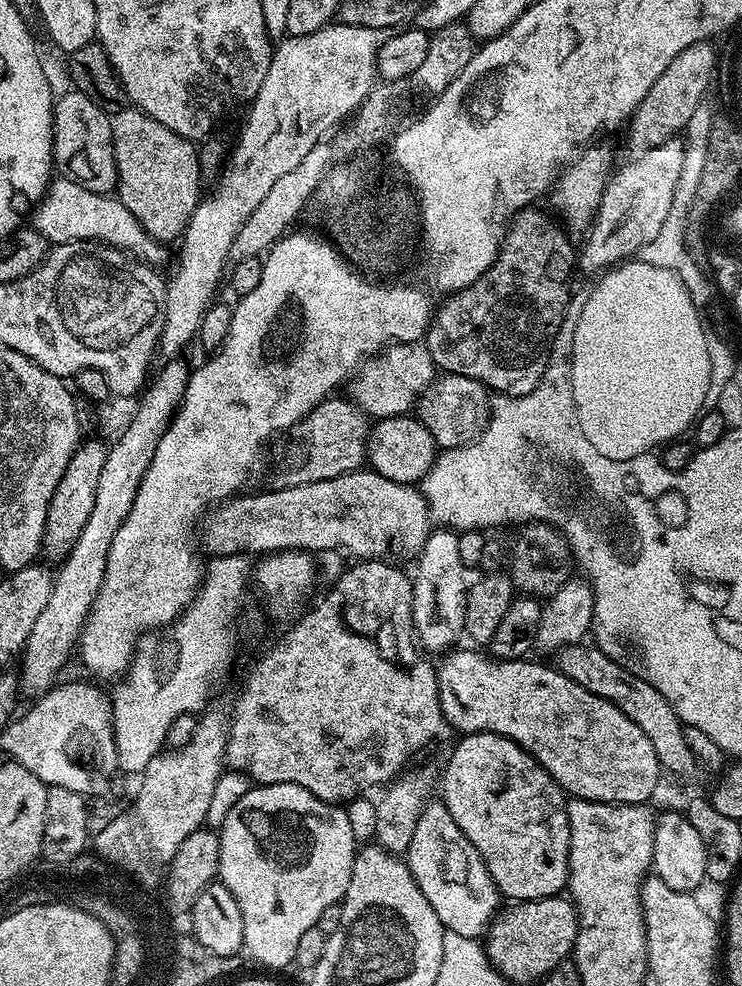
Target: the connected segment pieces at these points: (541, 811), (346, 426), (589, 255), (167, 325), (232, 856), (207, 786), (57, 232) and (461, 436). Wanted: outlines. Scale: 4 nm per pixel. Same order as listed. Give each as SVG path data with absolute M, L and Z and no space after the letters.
M490 732L464 734L459 739L444 768L442 803L450 810L450 818L458 822L458 830L466 834L486 862L486 870L501 897L508 899L509 896L509 901L519 902L561 895L568 886L570 846L566 793L552 780L551 774L514 741Z
M329 398L314 406L314 410L310 410L310 414L306 414L287 437L288 445L276 464L276 473L270 482L273 489L325 482L365 467L370 431L369 417L351 399L336 399Z
M673 138L639 153L633 164L626 164L615 169L614 175L604 186L600 199L600 209L592 220L592 227L583 237L584 245L578 248L578 264L588 272L603 273L613 266L635 257L642 246L654 241L662 230L674 190L682 169L684 141Z
M333 22L327 24L324 28L314 30L314 34L306 34L305 36L285 35L283 39L273 47L270 70L266 70L266 78L262 81L262 86L258 90L258 94L250 102L250 107L247 109L247 111L249 110L248 117L244 120L244 129L241 130L240 137L237 138L236 145L232 148L232 157L230 157L229 160L227 157L226 163L219 173L219 175L221 174L220 181L217 182L216 189L212 192L212 200L208 200L208 198L201 199L194 210L194 214L190 218L190 222L184 228L183 236L181 236L178 241L178 247L180 247L180 265L173 270L172 277L167 277L166 280L166 291L164 294L164 325L162 326L162 334L160 335L160 343L158 345L158 352L161 357L163 355L164 358L179 357L181 355L180 351L182 351L191 340L193 343L193 341L197 339L200 327L202 326L202 318L206 314L206 310L214 302L214 296L212 296L212 294L215 292L216 286L220 282L220 274L223 270L225 273L226 265L229 263L228 255L230 254L230 246L234 242L234 236L238 234L238 230L242 230L242 222L246 222L246 218L250 218L250 214L254 214L254 210L258 210L258 205L262 203L262 198L266 198L266 194L270 194L270 189L274 187L274 182L278 182L278 178L282 178L282 174L290 174L290 170L294 170L294 166L298 166L298 162L302 162L302 158L306 158L306 154L310 154L310 150L314 150L316 144L325 139L325 137L327 137L337 126L343 125L345 121L355 113L363 100L370 95L378 80L378 73L376 70L376 49L380 47L381 43L382 36L379 31L366 29L360 25Z
M262 784L249 787L242 798L230 809L230 814L222 822L218 830L220 838L220 871L218 873L219 883L234 894L234 902L238 902L238 910L242 910L242 926L244 927L244 948L260 964L265 964L265 969L276 970L272 968L284 968L287 964L291 965L296 958L298 950L298 941L306 930L315 928L322 910L327 910L329 906L341 903L346 894L346 886L350 886L350 874L354 870L354 858L358 851L358 843L352 830L350 830L350 820L346 811L341 805L331 804L306 790L297 784Z
M215 706L209 707L197 719L194 738L181 748L161 750L139 777L140 789L134 805L145 815L146 821L154 823L154 839L161 856L173 856L176 843L182 844L207 821L214 786L226 768L224 751L228 745L229 723L230 716L225 709L223 712Z
M56 178L49 183L48 191L31 213L30 224L31 227L38 229L52 246L69 244L75 240L99 240L101 244L109 244L111 248L118 248L121 252L127 252L129 256L153 266L160 266L168 256L167 250L164 249L167 247L161 241L154 239L115 195L86 190L86 186L78 186L78 182L73 180Z
M443 373L417 401L416 416L424 426L430 428L439 449L458 448L475 439L483 431L491 416L491 405L490 390L480 380L466 378L465 375Z

